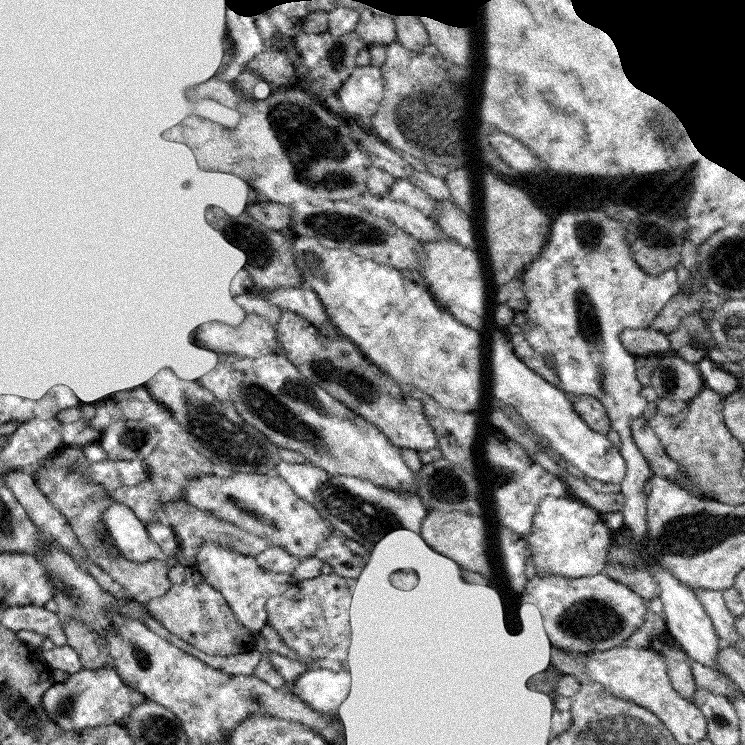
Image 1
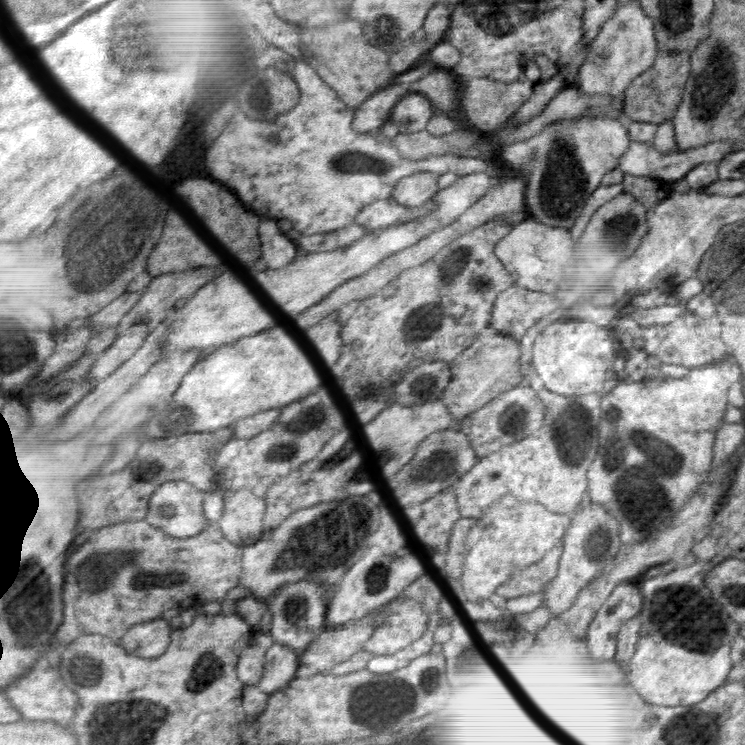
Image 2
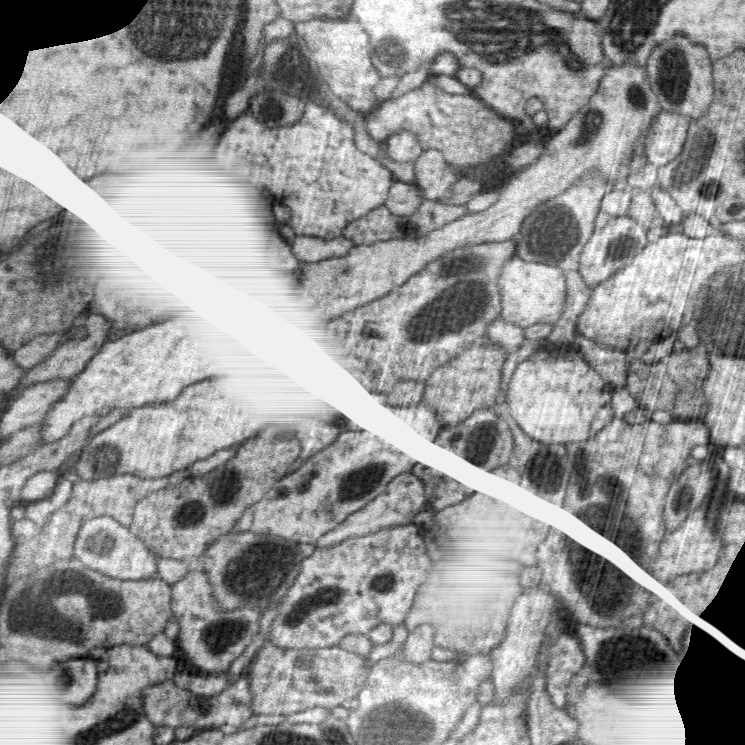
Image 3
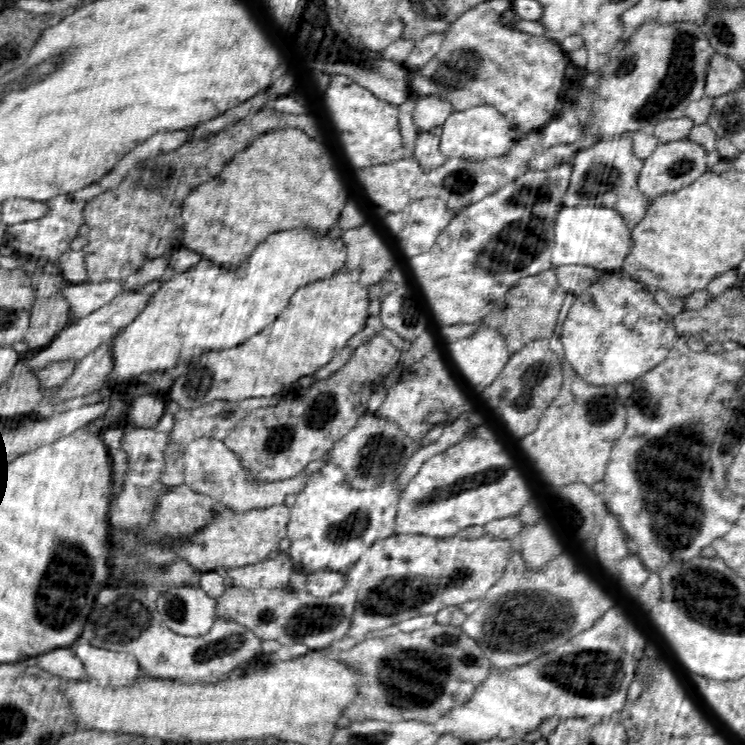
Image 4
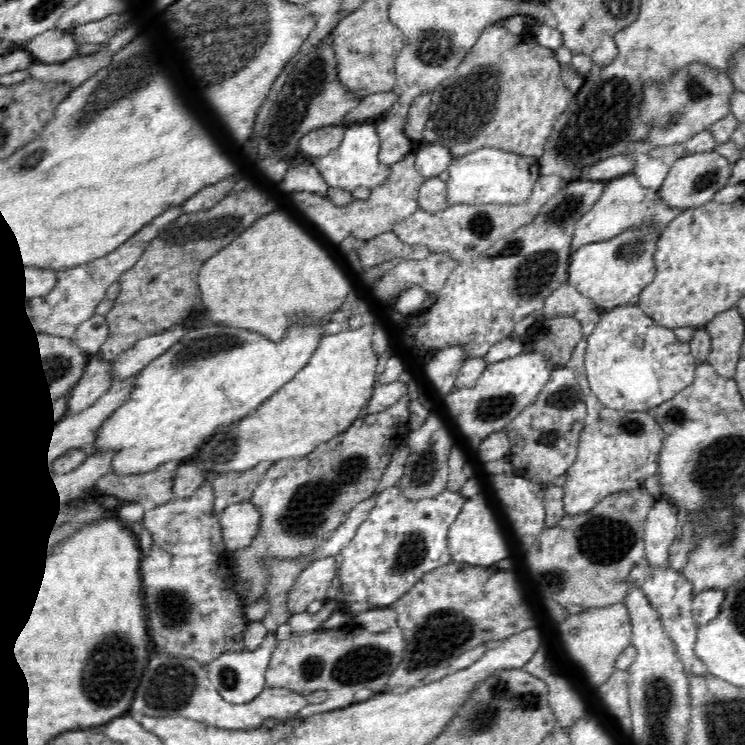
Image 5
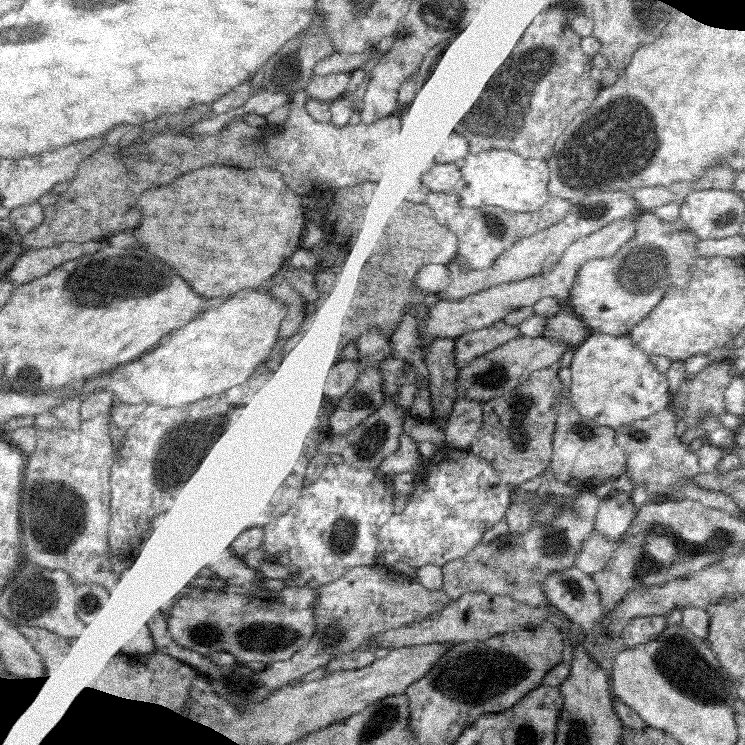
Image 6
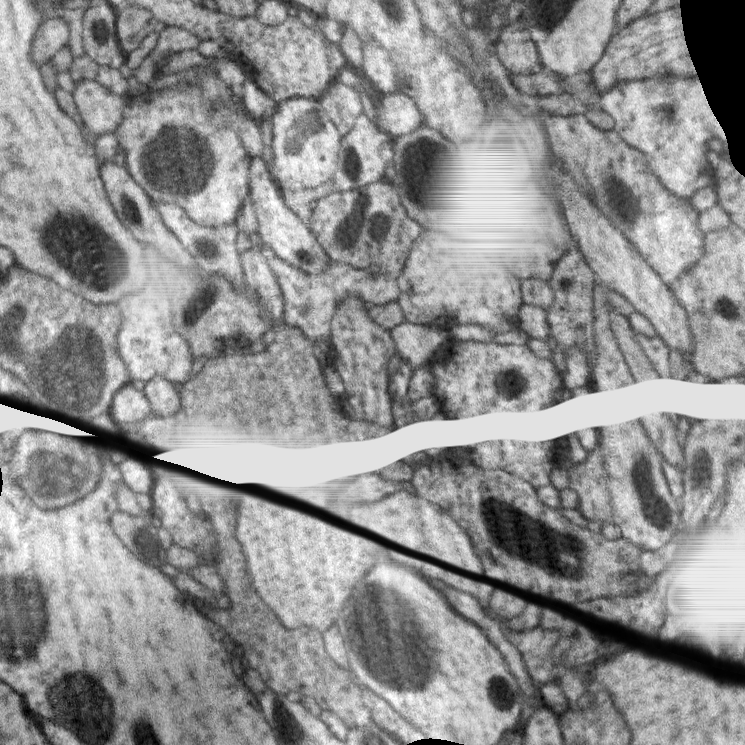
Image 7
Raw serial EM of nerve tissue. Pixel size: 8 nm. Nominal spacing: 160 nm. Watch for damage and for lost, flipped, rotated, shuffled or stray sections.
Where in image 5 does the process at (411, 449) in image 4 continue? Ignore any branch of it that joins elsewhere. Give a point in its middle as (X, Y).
(426, 473)

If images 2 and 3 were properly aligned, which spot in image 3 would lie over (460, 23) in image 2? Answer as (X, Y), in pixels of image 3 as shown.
(461, 49)

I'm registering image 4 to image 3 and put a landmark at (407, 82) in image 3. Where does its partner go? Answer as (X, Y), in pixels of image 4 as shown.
(443, 25)

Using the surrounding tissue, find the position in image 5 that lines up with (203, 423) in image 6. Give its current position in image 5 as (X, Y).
(325, 483)

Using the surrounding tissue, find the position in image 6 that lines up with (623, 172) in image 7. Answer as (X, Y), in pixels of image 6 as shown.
(502, 691)

